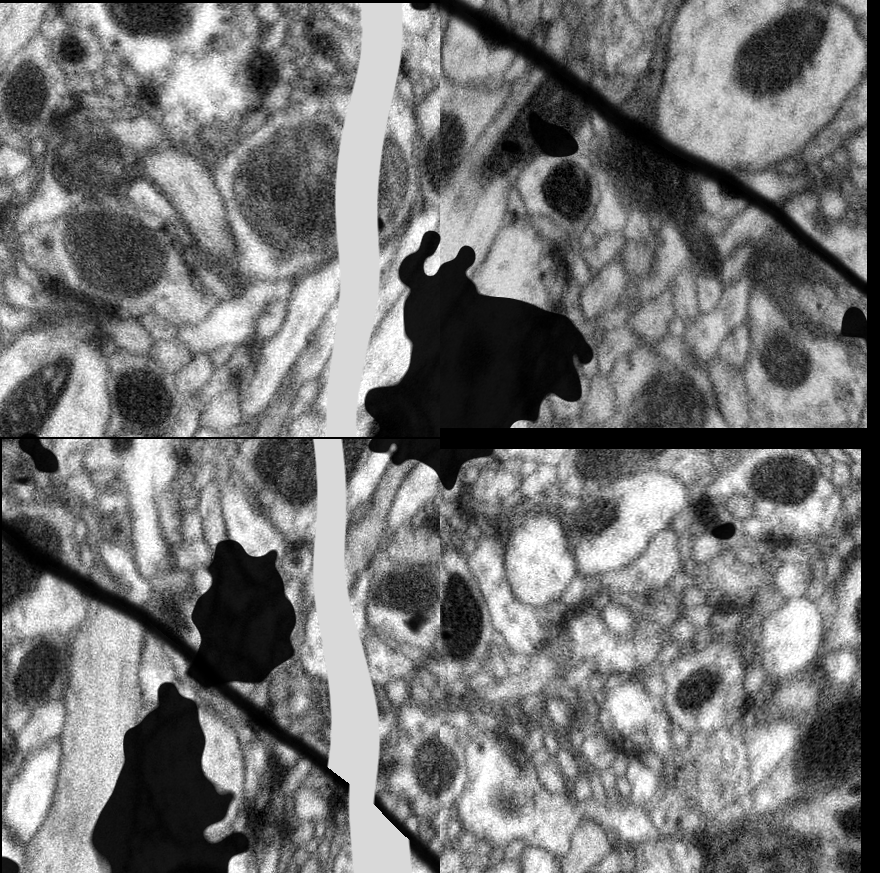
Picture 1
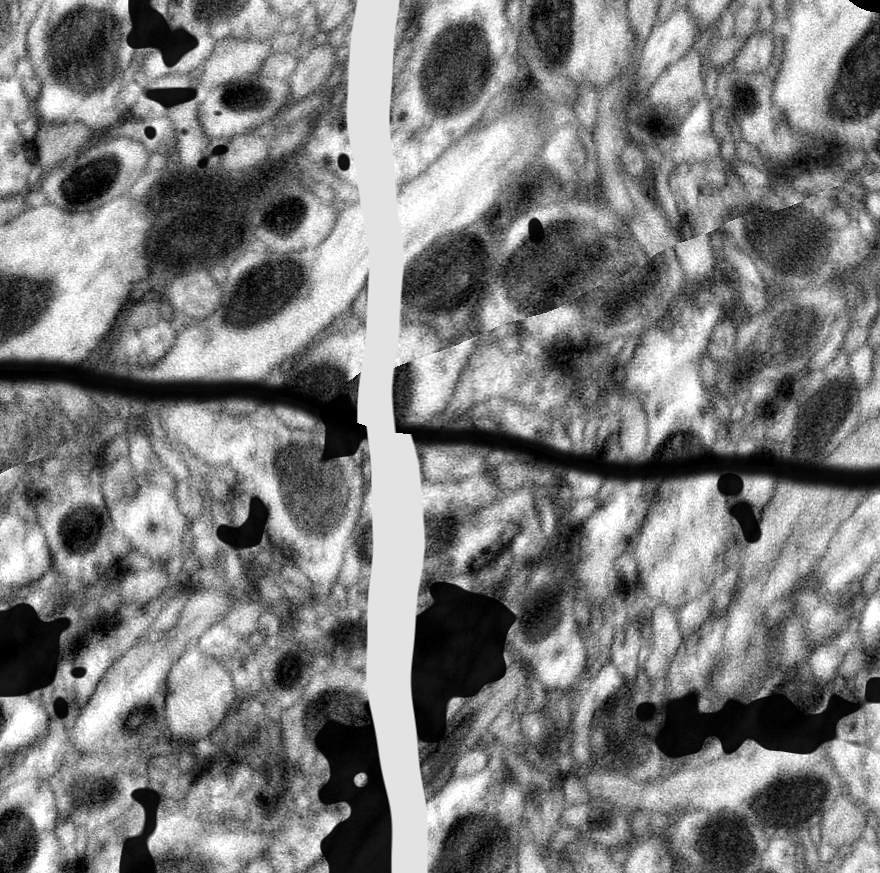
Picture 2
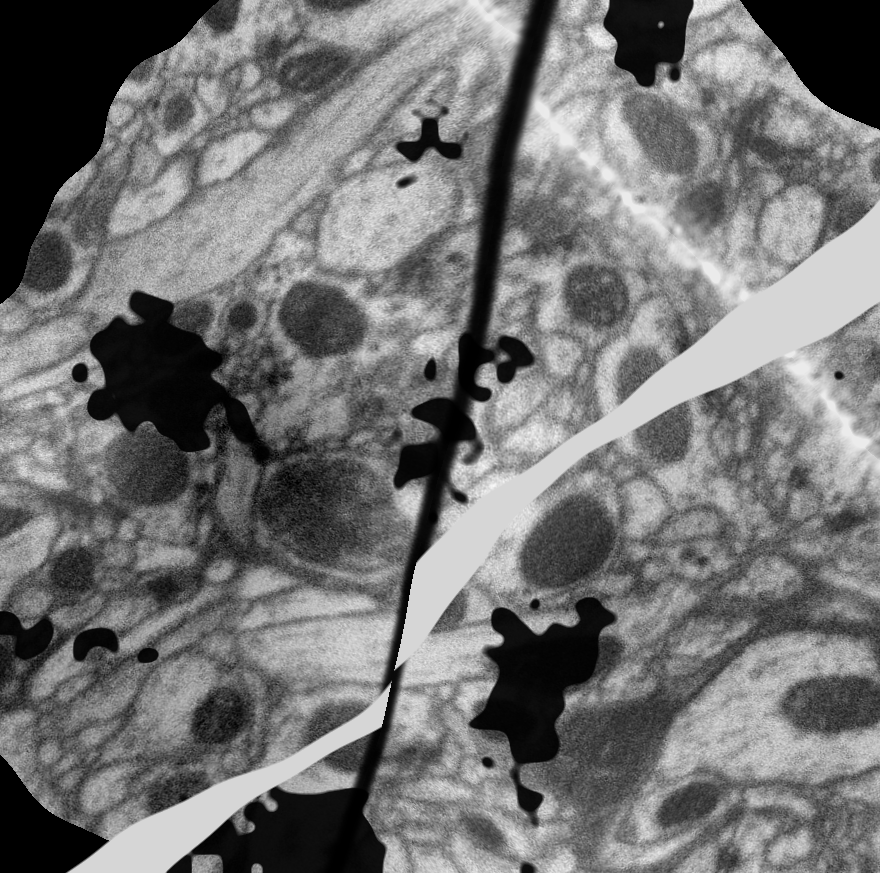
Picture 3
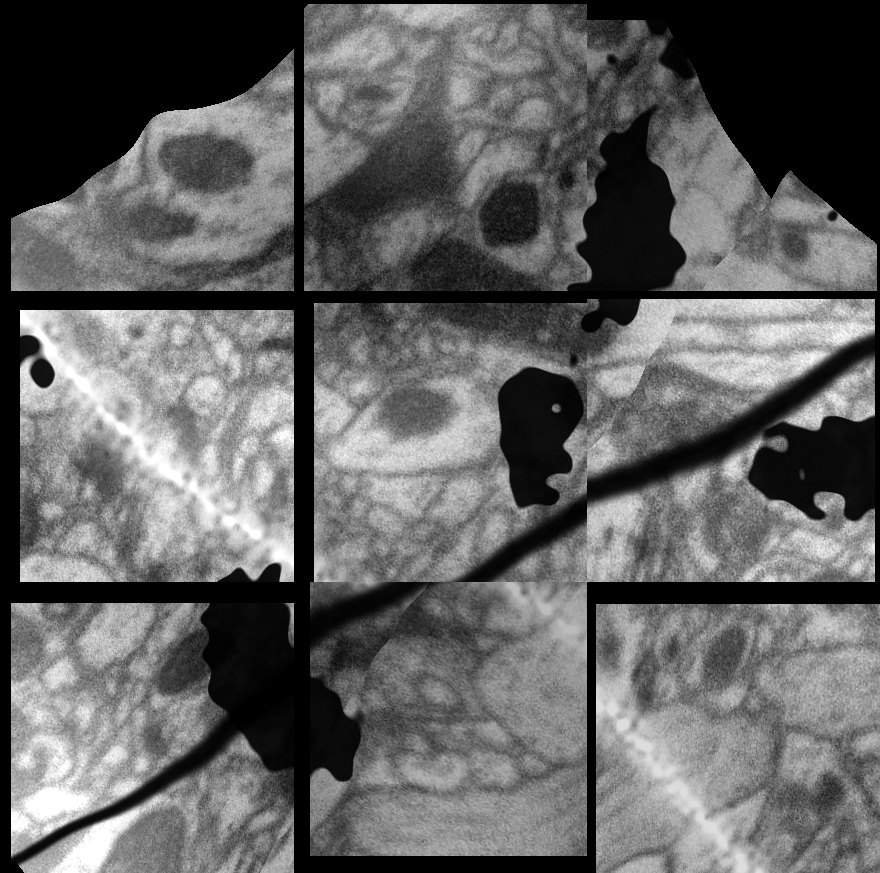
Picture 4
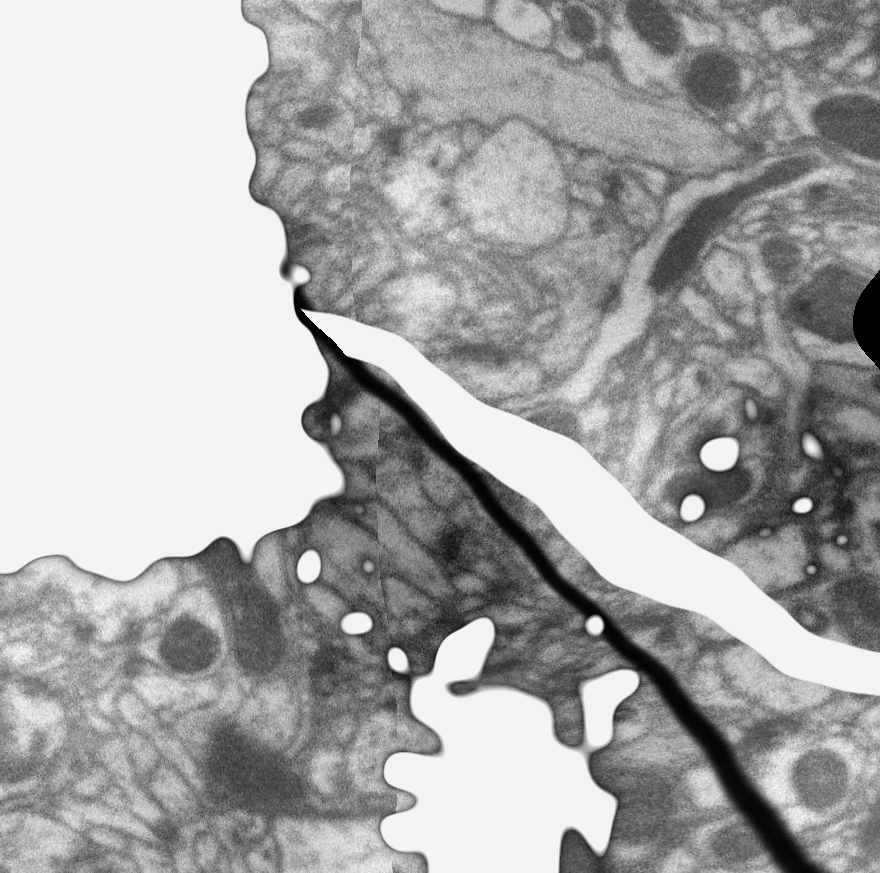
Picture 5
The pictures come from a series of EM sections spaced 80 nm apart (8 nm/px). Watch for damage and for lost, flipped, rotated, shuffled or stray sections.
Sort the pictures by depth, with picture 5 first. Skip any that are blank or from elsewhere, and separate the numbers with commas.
5, 4, 1, 3, 2

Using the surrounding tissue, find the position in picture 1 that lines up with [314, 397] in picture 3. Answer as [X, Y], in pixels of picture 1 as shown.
[209, 87]

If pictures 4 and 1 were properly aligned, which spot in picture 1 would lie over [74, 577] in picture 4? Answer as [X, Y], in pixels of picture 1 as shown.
[627, 531]

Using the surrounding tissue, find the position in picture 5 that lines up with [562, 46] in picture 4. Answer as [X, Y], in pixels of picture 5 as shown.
[61, 727]

